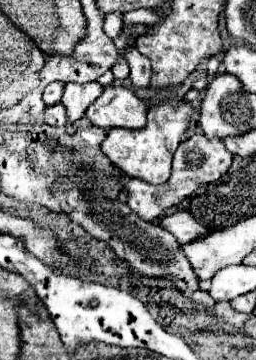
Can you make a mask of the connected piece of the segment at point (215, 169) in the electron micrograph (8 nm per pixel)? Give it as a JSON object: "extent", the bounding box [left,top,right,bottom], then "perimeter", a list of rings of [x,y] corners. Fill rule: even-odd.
{"extent":[119,134,231,222],"perimeter":[[[195,134],[189,140],[181,142],[175,158],[173,158],[173,174],[165,184],[153,186],[147,182],[139,182],[137,178],[129,178],[127,184],[123,182],[123,176],[119,176],[119,184],[123,188],[129,190],[129,208],[135,210],[141,218],[145,218],[147,222],[155,222],[159,218],[165,216],[165,212],[177,204],[181,204],[185,198],[189,198],[199,186],[203,184],[211,184],[217,182],[231,166],[231,152],[223,146],[223,140],[219,138],[205,138],[205,134]]]}

